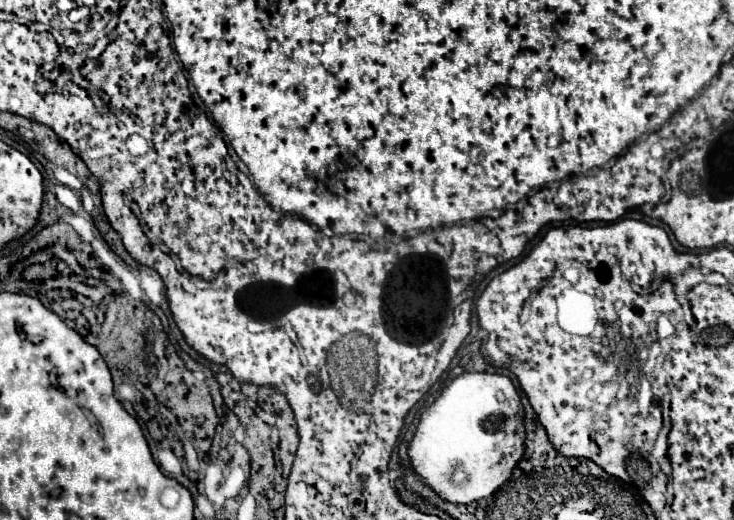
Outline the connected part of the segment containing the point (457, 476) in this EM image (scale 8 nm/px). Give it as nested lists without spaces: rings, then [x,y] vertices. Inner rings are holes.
[[[463,372],[425,410],[409,446],[413,468],[453,504],[471,504],[491,496],[513,472],[525,452],[523,404],[505,374]]]

